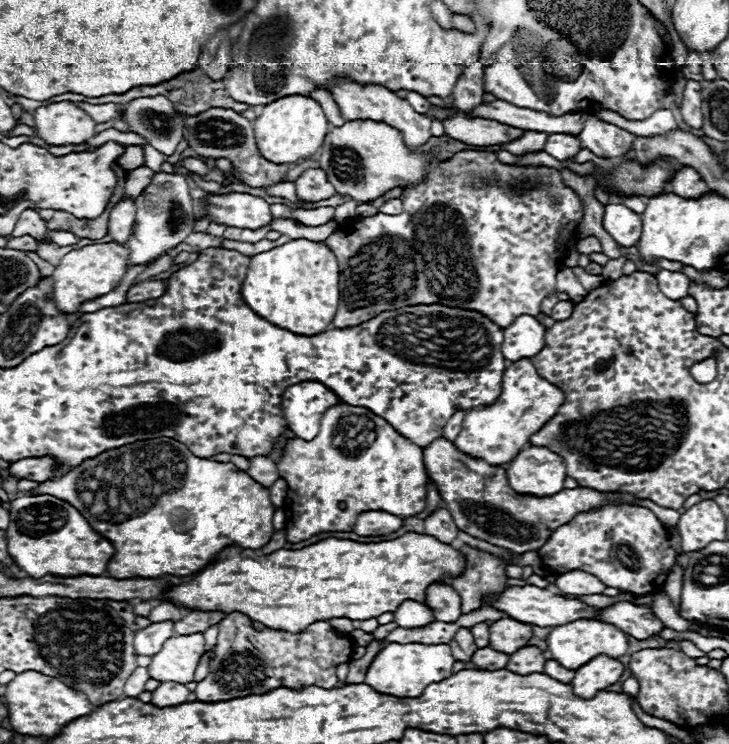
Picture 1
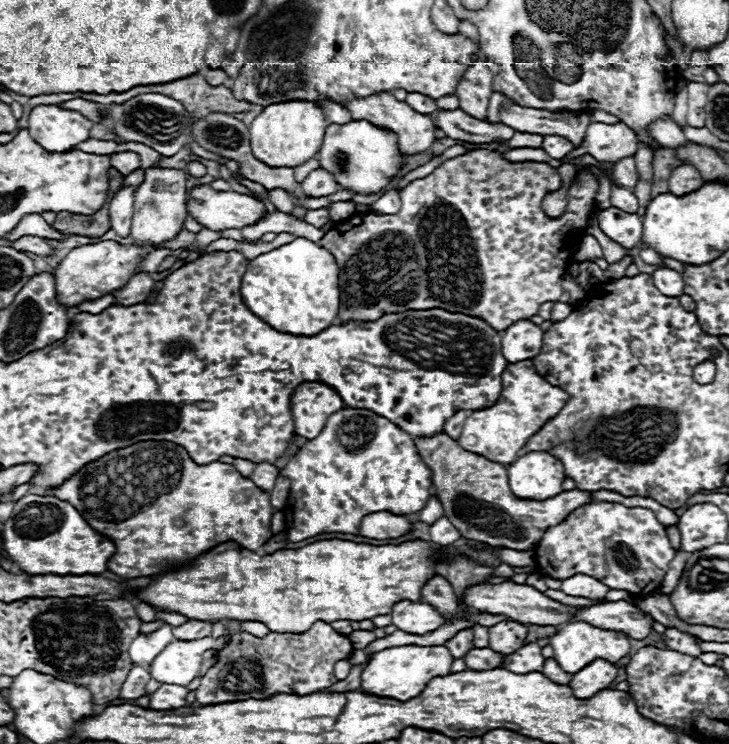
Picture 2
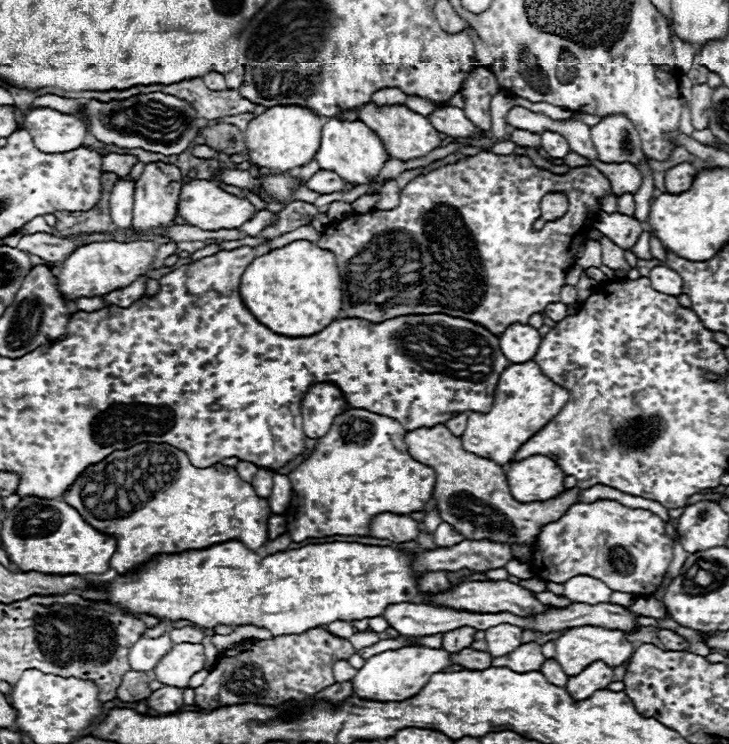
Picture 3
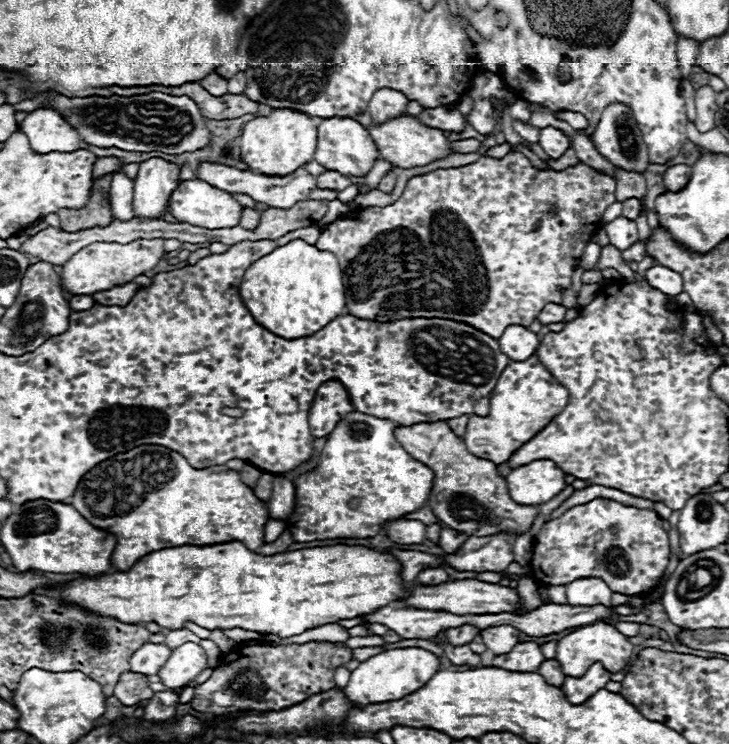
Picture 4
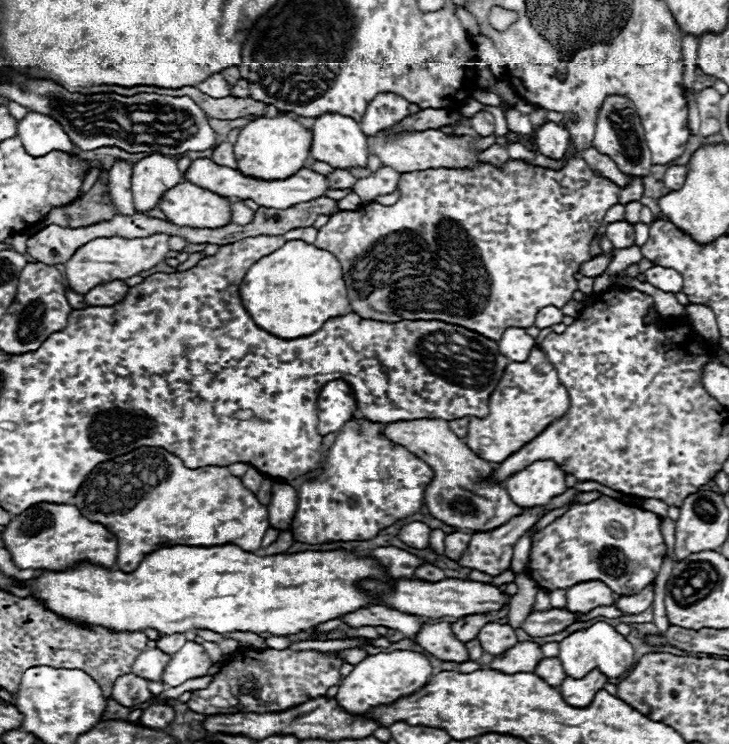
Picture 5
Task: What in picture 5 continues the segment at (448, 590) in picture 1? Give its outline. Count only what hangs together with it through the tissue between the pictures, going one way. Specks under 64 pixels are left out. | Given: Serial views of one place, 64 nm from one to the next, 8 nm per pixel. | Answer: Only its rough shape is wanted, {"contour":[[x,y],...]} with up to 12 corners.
{"contour":[[424,564],[414,572],[416,580],[440,582],[444,572],[432,564]]}

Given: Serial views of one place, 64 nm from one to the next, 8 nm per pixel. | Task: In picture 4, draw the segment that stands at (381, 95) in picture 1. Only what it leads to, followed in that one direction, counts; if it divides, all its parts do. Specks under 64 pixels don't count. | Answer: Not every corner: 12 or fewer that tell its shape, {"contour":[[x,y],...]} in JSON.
{"contour":[[406,112],[372,124],[380,156],[404,170],[452,154]]}

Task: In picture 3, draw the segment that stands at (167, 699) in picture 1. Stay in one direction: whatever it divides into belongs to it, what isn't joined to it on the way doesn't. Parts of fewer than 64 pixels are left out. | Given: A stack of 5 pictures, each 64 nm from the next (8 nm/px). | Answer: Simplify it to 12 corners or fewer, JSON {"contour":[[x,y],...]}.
{"contour":[[162,686],[148,696],[148,712],[178,712],[184,688]]}

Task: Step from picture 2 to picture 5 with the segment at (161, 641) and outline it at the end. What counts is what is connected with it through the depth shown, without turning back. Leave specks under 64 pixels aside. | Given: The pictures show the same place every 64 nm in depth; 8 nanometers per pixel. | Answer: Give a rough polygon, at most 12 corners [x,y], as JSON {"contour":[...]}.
{"contour":[[146,648],[134,660],[132,672],[160,680],[170,654]]}

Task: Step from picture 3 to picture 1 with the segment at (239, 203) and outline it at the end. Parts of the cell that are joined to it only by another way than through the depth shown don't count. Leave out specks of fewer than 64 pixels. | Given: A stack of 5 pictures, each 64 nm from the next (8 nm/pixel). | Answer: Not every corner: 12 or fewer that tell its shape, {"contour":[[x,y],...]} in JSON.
{"contour":[[250,194],[208,196],[208,218],[258,230],[274,220]]}

